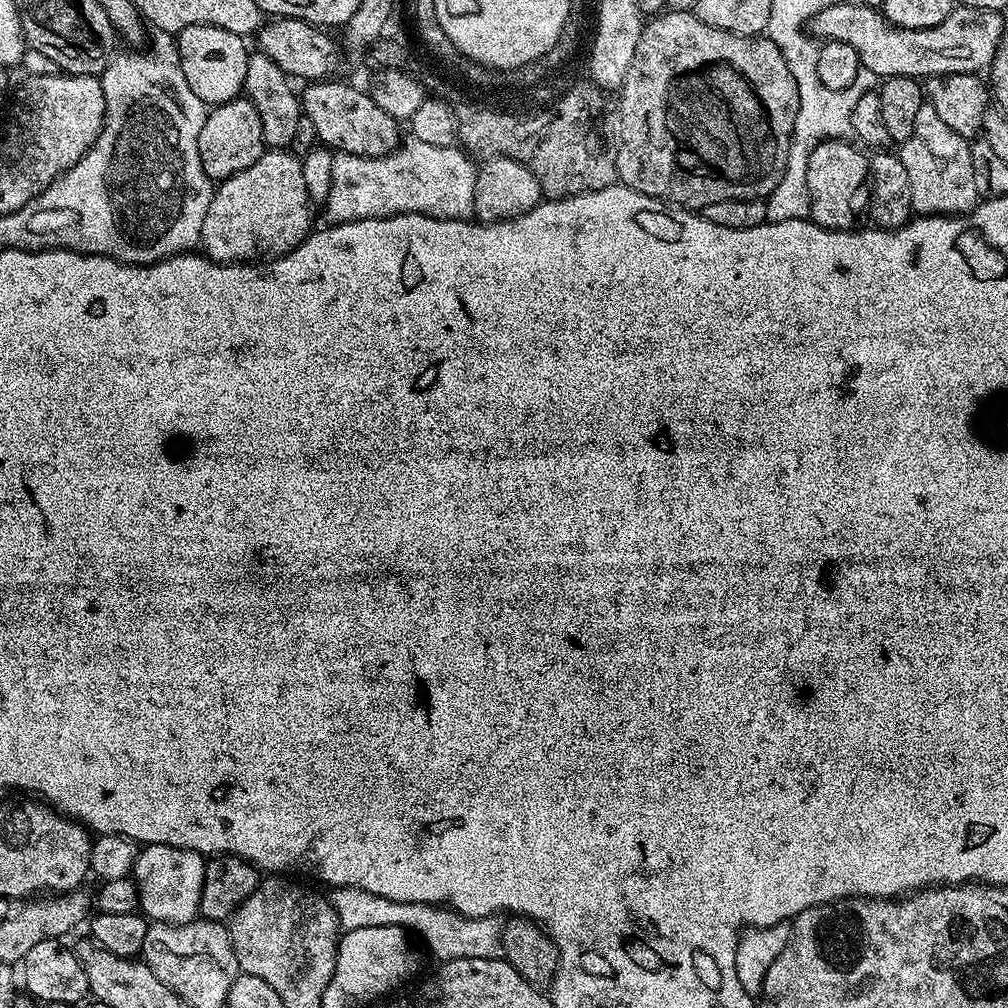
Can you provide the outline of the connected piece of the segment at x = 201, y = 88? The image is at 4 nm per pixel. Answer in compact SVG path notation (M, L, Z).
M203 24L202 26L190 26L178 33L176 50L180 54L180 69L186 74L186 82L190 82L190 90L198 94L198 98L206 106L225 104L237 99L244 91L244 79L246 78L246 62L250 55L245 37L238 34L230 34L230 30L222 30L218 26Z

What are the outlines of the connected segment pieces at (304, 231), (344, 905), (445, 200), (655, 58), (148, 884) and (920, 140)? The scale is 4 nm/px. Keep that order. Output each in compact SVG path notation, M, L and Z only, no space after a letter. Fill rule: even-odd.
M268 150L254 166L246 166L229 180L219 181L213 191L210 210L206 210L206 222L202 222L202 234L199 247L203 255L218 264L235 264L248 262L259 252L269 252L269 257L284 256L292 248L297 248L302 241L313 231L312 211L314 205L306 194L306 182L302 179L301 157L295 156L292 150Z
M336 888L330 899L340 919L341 929L353 932L366 926L398 926L424 939L424 944L437 956L437 961L458 958L494 958L504 955L502 934L505 921L499 915L470 918L459 916L447 906L439 904L415 904L394 902L390 898L375 896L361 888ZM501 919L501 920L500 920Z
M415 138L405 139L384 156L351 156L336 152L326 201L329 221L345 224L351 220L398 214L467 220L474 213L476 169L473 157L459 147L430 146L430 142Z
M664 10L649 20L652 21L649 24L647 21L640 29L638 46L634 46L630 70L626 70L624 84L618 90L616 175L619 183L625 188L633 188L635 192L646 194L655 200L662 200L665 204L680 210L702 210L710 206L710 202L726 202L726 198L743 200L767 198L782 178L786 154L790 150L794 118L798 114L798 86L794 82L794 74L790 74L790 66L786 66L782 50L778 50L778 46L774 46L774 42L764 34L739 36L726 30L718 30L714 26L706 26L706 22L702 22L692 10Z
M145 844L132 863L131 879L136 882L138 908L149 921L188 924L197 919L204 881L206 857L202 852L169 844Z
M924 103L918 110L918 119L914 121L914 134L905 144L899 145L898 155L902 166L906 166L906 174L910 178L910 198L913 213L922 216L946 216L971 212L982 197L978 186L974 186L974 169L970 166L970 144L965 137L954 134L942 118L938 118L938 110L930 103Z

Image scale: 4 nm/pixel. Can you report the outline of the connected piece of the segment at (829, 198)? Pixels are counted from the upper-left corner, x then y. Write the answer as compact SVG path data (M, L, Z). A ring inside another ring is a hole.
M824 140L810 154L806 190L810 194L810 219L818 226L847 232L861 223L860 216L862 220L867 213L870 195L869 157L863 154L855 143L847 140Z

